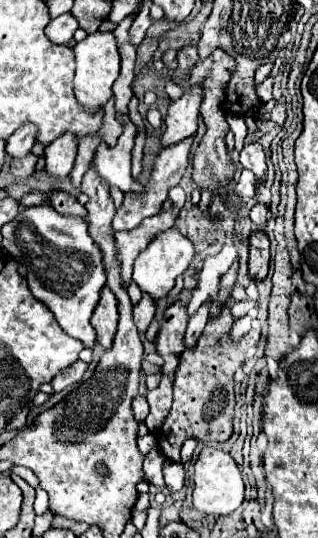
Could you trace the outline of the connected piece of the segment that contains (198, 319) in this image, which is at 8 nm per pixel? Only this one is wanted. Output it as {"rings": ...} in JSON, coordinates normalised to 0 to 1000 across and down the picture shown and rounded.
{"rings":[[[654,554],[654,558],[616,576],[616,584],[597,591],[591,610],[585,610],[585,628],[579,628],[579,636],[585,636],[591,647],[610,643],[616,632],[623,632],[623,625],[635,621],[648,599],[654,599],[654,591],[660,591],[660,572],[667,572],[667,565],[673,565],[667,554]]]}

